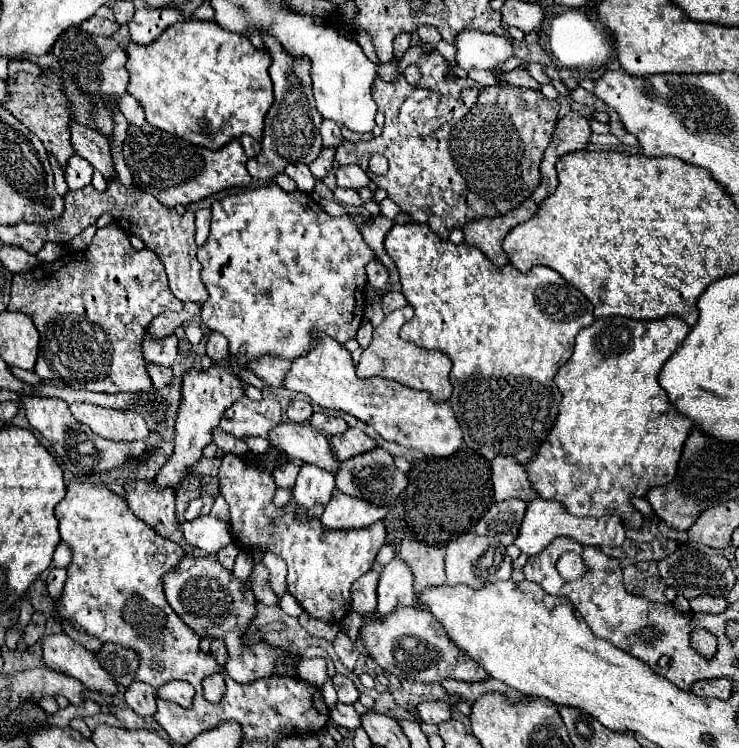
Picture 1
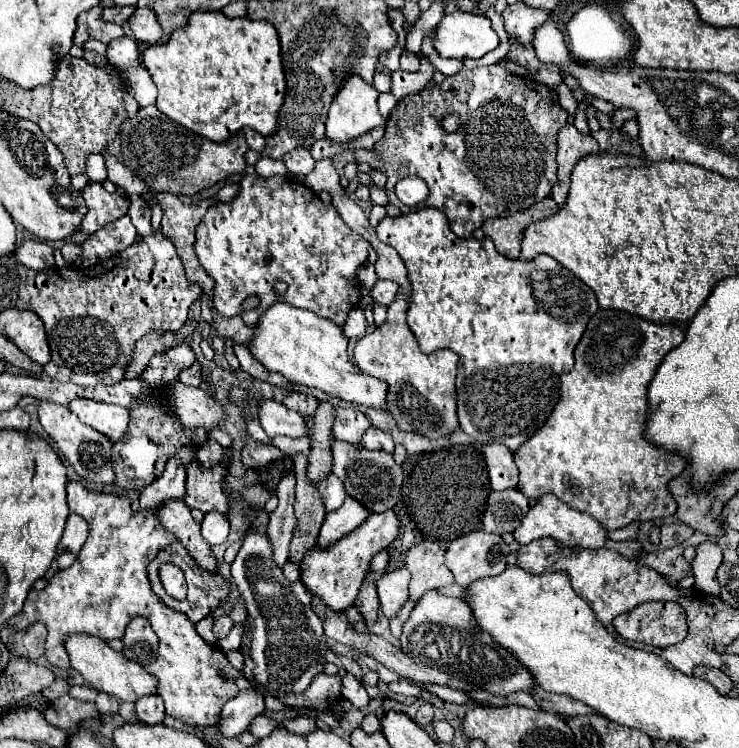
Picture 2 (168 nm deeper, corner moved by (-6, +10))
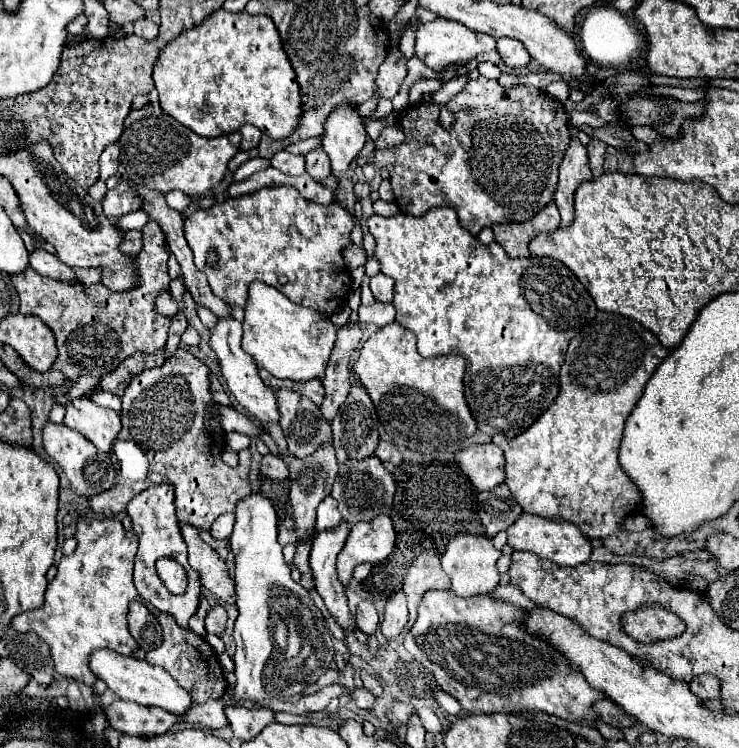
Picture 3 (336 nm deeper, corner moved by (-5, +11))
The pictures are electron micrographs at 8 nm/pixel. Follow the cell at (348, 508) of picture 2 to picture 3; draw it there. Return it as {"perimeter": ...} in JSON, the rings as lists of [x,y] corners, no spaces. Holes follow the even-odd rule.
{"perimeter":[[[342,523],[338,529],[332,529],[332,531],[322,531],[322,533],[316,533],[316,537],[312,539],[312,549],[310,549],[310,569],[312,569],[312,575],[314,575],[314,585],[316,585],[316,591],[320,593],[320,597],[324,599],[324,605],[326,609],[330,611],[330,615],[336,619],[336,623],[346,631],[346,633],[354,633],[356,631],[356,621],[350,613],[350,607],[348,607],[348,599],[346,599],[346,589],[344,585],[338,581],[338,573],[336,573],[336,557],[338,553],[342,551],[342,545],[348,537],[348,531],[350,531],[350,523]]]}

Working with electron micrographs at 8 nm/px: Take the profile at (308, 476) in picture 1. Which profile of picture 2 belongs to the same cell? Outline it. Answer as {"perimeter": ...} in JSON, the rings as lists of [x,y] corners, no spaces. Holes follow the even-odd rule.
{"perimeter":[[[327,474],[327,478],[323,478],[323,482],[317,482],[315,484],[319,494],[323,496],[323,502],[325,502],[325,508],[327,512],[331,510],[337,510],[343,500],[345,500],[345,490],[343,490],[343,482],[339,482],[339,478],[335,478],[335,474]]]}

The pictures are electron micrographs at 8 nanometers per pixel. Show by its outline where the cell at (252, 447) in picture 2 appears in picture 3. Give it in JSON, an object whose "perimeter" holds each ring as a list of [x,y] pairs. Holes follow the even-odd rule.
{"perimeter":[[[264,455],[262,457],[260,473],[266,475],[268,479],[274,479],[274,481],[288,479],[288,467],[286,467],[286,463],[284,463],[282,457],[276,457],[276,455]]]}

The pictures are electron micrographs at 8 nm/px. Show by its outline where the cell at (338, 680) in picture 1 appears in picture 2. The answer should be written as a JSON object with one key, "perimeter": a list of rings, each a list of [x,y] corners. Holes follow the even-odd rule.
{"perimeter":[[[347,672],[347,674],[343,676],[341,696],[347,698],[355,708],[365,708],[365,706],[369,704],[369,696],[367,696],[361,680],[357,680],[351,672]]]}

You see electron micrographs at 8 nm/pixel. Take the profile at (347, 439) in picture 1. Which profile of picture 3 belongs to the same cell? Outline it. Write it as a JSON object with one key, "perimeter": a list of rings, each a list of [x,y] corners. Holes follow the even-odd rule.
{"perimeter":[[[380,441],[378,449],[376,449],[376,457],[378,457],[380,461],[390,461],[390,463],[394,463],[396,467],[402,463],[402,457],[400,457],[400,453],[396,451],[396,447],[390,445],[390,443],[386,443],[386,441]]]}

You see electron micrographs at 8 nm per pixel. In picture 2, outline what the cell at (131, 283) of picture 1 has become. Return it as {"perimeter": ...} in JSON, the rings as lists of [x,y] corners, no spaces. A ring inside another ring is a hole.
{"perimeter":[[[129,196],[130,206],[128,209],[128,215],[131,218],[137,234],[143,238],[139,244],[131,244],[129,248],[125,248],[123,252],[115,254],[113,258],[107,258],[99,264],[93,264],[93,266],[65,266],[65,268],[49,268],[49,270],[41,270],[41,272],[35,272],[23,264],[19,264],[19,300],[17,300],[17,308],[19,310],[33,310],[45,324],[45,330],[47,330],[47,340],[49,340],[49,348],[51,348],[51,360],[43,366],[43,370],[53,378],[53,380],[59,380],[59,382],[73,382],[73,384],[81,384],[81,386],[97,386],[97,384],[115,384],[115,382],[121,382],[125,378],[125,368],[131,364],[131,358],[133,358],[133,348],[135,348],[135,342],[139,338],[143,338],[147,332],[151,330],[161,330],[161,332],[167,332],[167,330],[179,330],[185,320],[187,320],[187,310],[189,306],[197,300],[197,298],[203,298],[203,292],[199,290],[197,284],[191,284],[187,278],[185,278],[185,272],[183,272],[183,264],[175,252],[175,246],[171,240],[167,240],[161,232],[155,232],[151,226],[151,213],[150,207],[139,196]]]}

